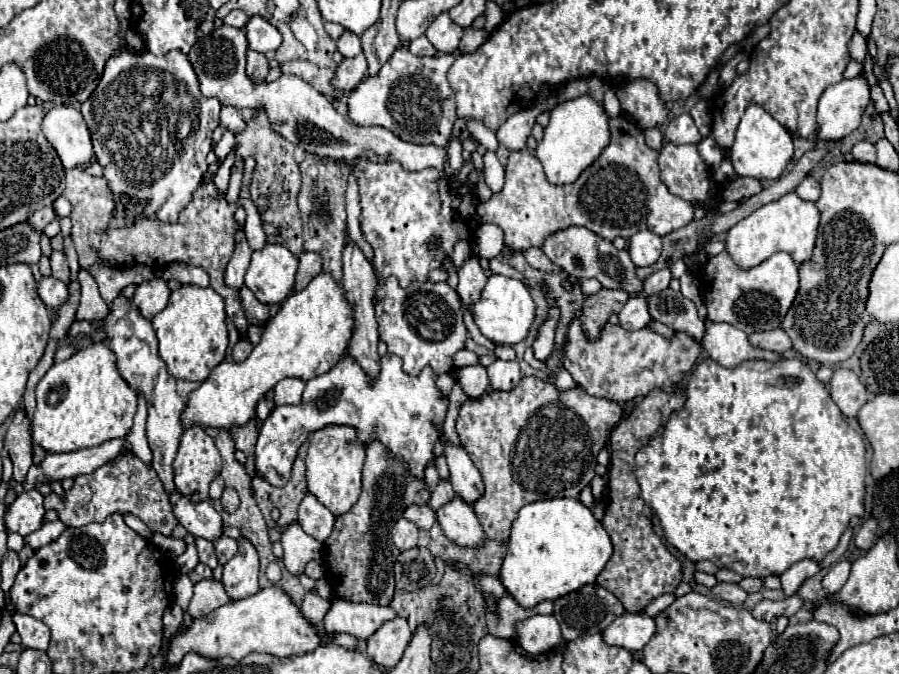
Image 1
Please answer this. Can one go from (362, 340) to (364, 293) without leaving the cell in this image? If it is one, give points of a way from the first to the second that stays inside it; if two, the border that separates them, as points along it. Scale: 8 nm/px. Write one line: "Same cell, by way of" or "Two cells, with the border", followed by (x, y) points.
Same cell, by way of (367, 317)

